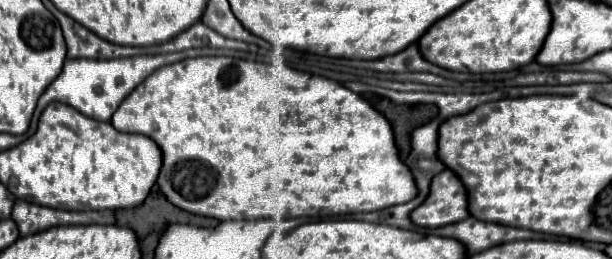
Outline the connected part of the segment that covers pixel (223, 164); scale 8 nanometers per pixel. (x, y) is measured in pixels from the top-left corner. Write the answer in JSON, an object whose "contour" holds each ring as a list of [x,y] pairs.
{"contour":[[[195,57],[195,59],[183,59],[183,61],[177,61],[177,63],[171,63],[163,69],[157,69],[155,73],[151,73],[151,77],[147,77],[147,81],[143,81],[143,85],[139,85],[139,89],[135,89],[135,93],[131,93],[127,97],[127,101],[123,101],[123,105],[119,105],[119,109],[115,111],[115,117],[111,117],[111,125],[123,133],[139,133],[139,135],[145,135],[149,139],[153,139],[161,153],[163,153],[163,165],[161,165],[161,171],[157,175],[157,185],[161,189],[161,193],[179,209],[185,209],[189,213],[195,213],[195,215],[203,215],[203,217],[213,217],[213,219],[239,219],[239,215],[243,219],[263,219],[263,217],[269,217],[269,219],[293,219],[293,217],[335,217],[335,215],[350,215],[355,213],[361,213],[361,211],[379,211],[379,209],[387,209],[387,207],[393,207],[393,205],[399,205],[399,203],[407,203],[411,201],[415,195],[417,195],[417,187],[415,187],[415,181],[411,177],[411,171],[403,165],[403,161],[399,159],[399,153],[397,153],[397,147],[395,147],[395,141],[393,141],[393,131],[391,131],[391,125],[389,121],[379,113],[375,111],[373,106],[361,95],[356,94],[343,85],[339,85],[337,81],[331,81],[331,79],[325,79],[325,77],[319,77],[319,75],[309,75],[309,73],[303,73],[303,71],[297,71],[297,69],[291,69],[283,63],[267,63],[267,73],[255,73],[255,65],[259,63],[251,63],[251,61],[243,61],[243,59],[235,59],[235,57]]]}

